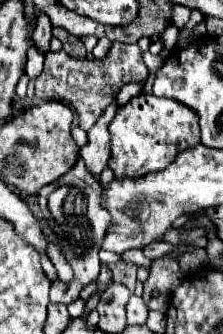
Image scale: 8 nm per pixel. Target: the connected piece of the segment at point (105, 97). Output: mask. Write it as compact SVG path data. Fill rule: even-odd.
M114 43L106 59L74 59L66 51L46 53L44 71L36 79L36 97L46 101L62 101L66 105L74 105L74 109L80 115L80 127L88 131L102 111L114 103L116 93L122 89L122 85L130 81L144 81L148 77L148 69L142 59L142 51L138 45L126 45L126 43Z

